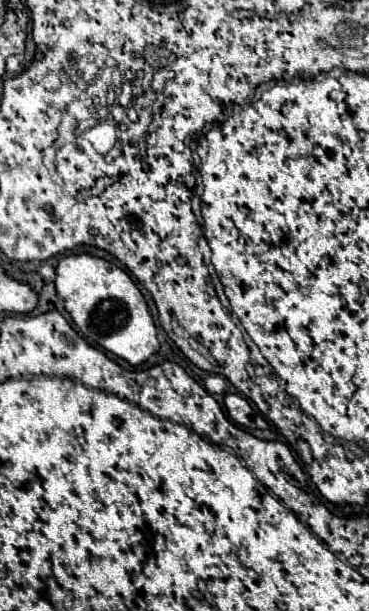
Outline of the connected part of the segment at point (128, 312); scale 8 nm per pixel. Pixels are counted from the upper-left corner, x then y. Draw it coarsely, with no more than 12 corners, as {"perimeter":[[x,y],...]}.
{"perimeter":[[59,260],[55,290],[79,332],[141,366],[159,350],[127,272]]}

